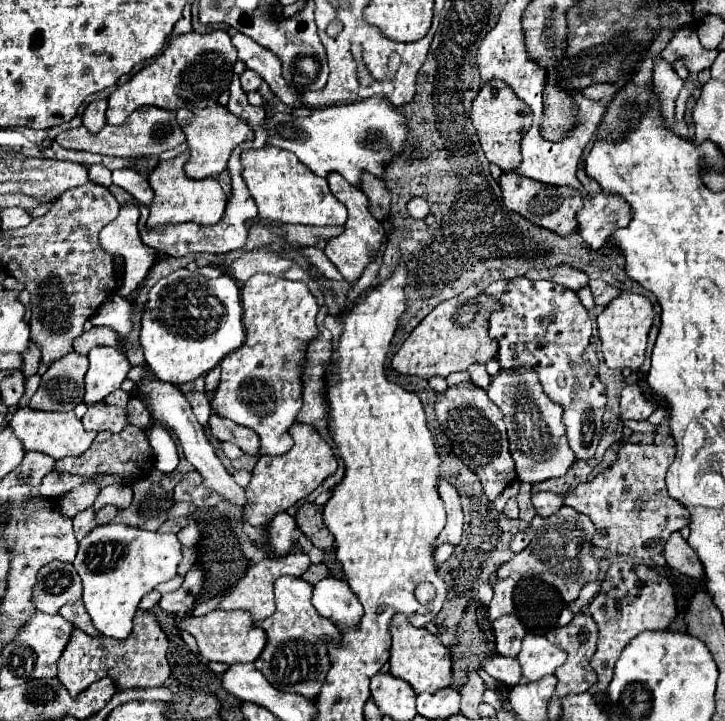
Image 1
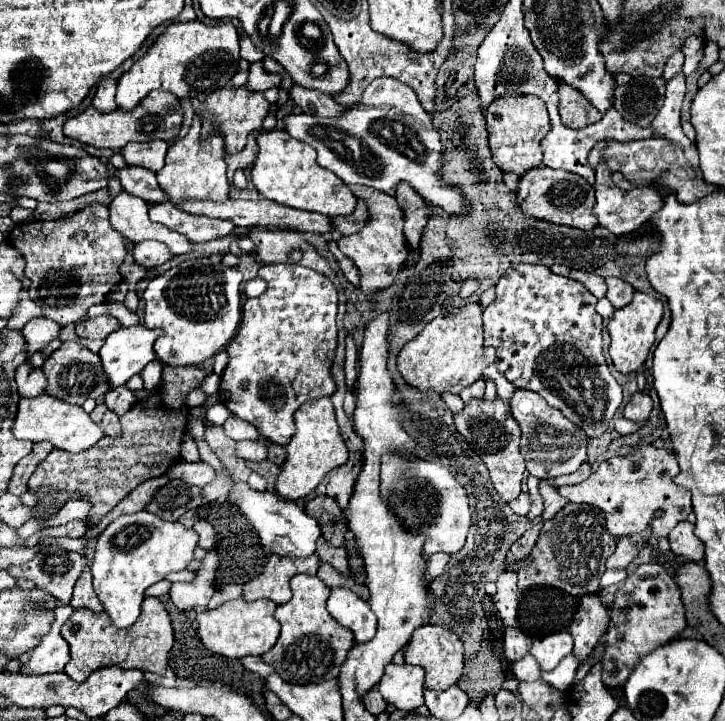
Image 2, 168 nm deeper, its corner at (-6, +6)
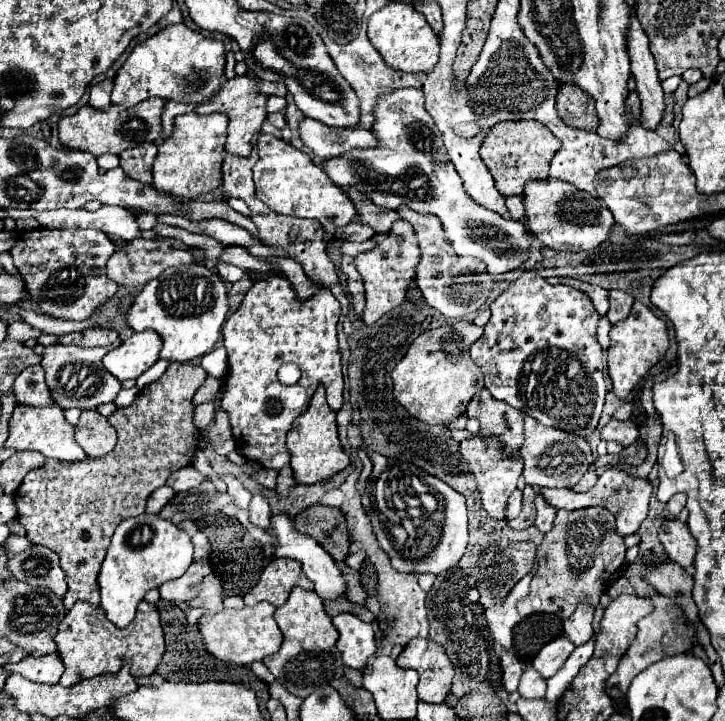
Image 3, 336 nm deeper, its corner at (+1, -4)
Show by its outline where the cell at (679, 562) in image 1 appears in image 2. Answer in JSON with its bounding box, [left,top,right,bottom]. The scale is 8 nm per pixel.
[668,521,704,563]

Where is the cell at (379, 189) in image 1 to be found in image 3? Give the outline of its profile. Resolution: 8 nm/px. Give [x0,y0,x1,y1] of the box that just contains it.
[397,207,493,319]

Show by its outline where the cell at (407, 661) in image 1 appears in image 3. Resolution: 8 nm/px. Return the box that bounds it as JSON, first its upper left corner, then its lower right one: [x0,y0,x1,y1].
[397,639,455,703]

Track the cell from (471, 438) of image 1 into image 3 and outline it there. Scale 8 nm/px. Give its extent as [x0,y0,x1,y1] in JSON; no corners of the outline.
[459,435,523,519]

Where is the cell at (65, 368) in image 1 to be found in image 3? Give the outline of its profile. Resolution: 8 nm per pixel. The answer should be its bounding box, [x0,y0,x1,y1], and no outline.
[43,345,121,409]

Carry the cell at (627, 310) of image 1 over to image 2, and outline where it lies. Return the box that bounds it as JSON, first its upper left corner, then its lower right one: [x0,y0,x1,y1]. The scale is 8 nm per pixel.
[608,291,662,373]

